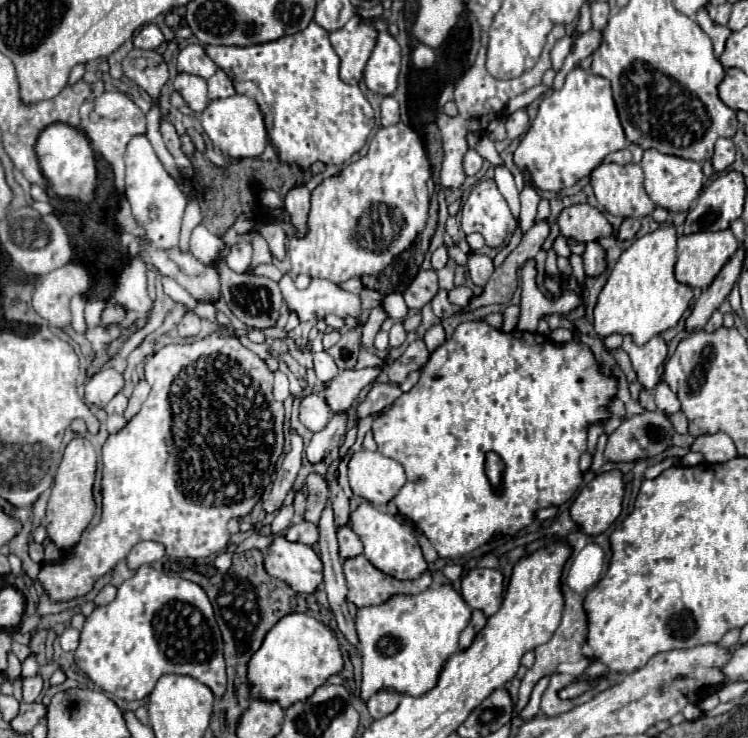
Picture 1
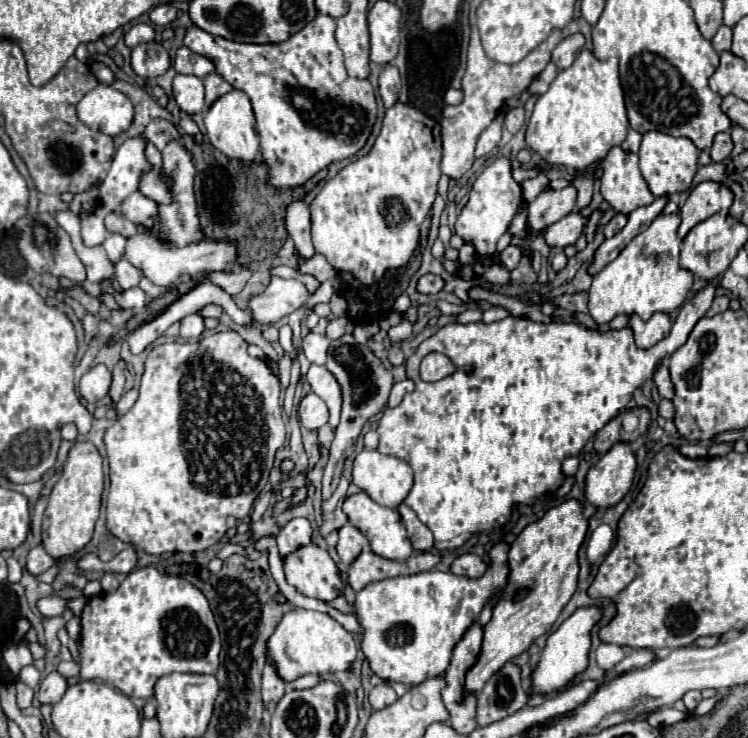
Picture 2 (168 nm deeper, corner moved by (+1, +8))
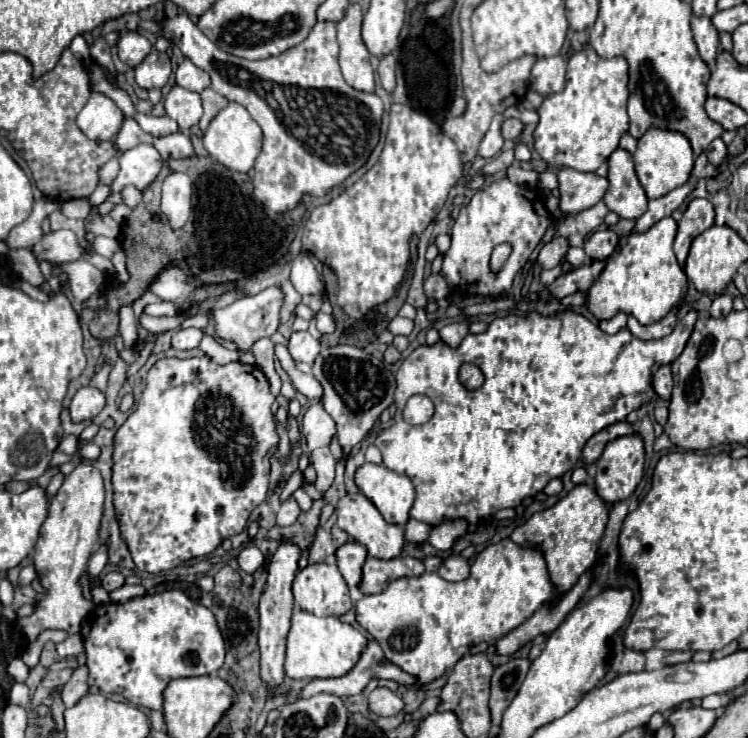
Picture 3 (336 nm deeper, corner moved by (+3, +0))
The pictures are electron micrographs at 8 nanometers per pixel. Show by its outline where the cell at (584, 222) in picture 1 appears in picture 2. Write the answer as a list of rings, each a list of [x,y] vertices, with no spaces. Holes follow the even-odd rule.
[[[572,211],[570,215],[566,215],[564,219],[556,221],[554,225],[550,225],[546,231],[544,231],[544,239],[550,247],[568,247],[568,245],[574,245],[578,241],[578,237],[582,235],[582,229],[584,229],[584,221],[586,217],[582,213],[576,213]]]

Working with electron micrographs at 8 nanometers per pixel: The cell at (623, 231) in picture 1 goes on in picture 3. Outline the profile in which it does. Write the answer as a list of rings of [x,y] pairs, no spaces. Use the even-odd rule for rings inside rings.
[[[602,229],[590,235],[590,239],[584,243],[584,251],[590,259],[606,259],[616,251],[620,237],[612,229]]]

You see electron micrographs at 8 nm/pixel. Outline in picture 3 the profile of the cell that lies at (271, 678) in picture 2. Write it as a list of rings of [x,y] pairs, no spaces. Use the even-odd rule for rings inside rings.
[[[282,543],[268,565],[268,581],[260,597],[260,633],[258,633],[258,645],[262,653],[260,675],[270,691],[278,689],[284,681],[284,649],[286,649],[286,635],[290,629],[290,617],[294,607],[294,597],[290,587],[298,571],[298,561],[300,561],[300,547],[296,543]]]

